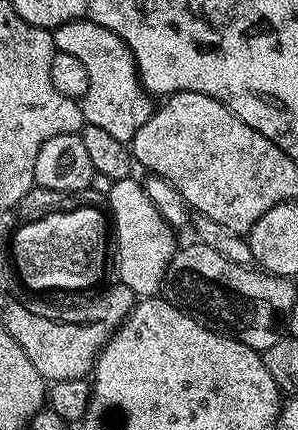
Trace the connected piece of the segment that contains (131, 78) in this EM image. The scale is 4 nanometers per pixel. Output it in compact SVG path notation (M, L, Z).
M91 20L65 22L52 31L52 36L56 52L75 56L87 68L87 92L79 100L86 123L103 128L115 140L132 143L135 132L152 116L155 102L141 84L131 48L115 32Z

